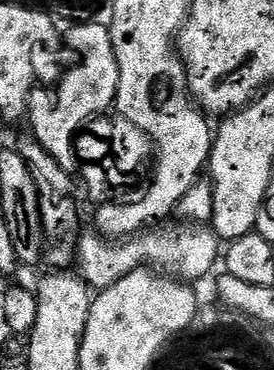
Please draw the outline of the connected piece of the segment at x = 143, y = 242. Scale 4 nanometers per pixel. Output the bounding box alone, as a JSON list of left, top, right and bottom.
[78,224,222,292]

